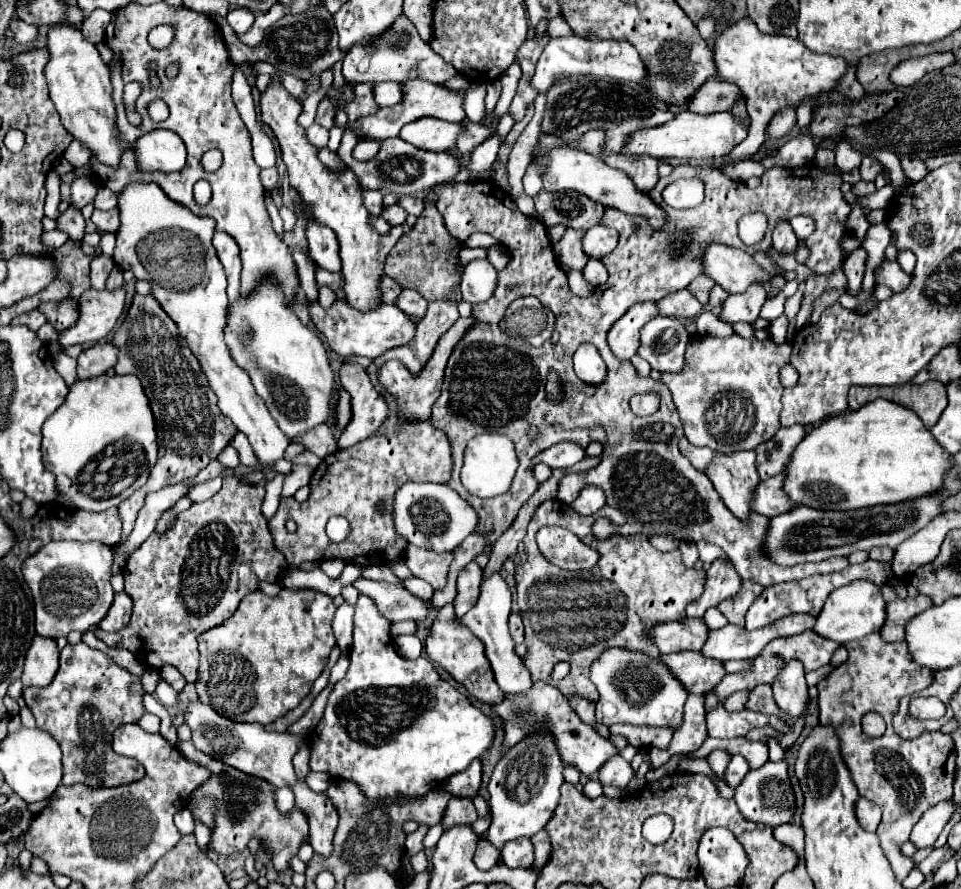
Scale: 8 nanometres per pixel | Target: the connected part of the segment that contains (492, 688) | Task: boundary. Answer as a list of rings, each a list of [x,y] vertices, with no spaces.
[[[445,605],[439,611],[439,615],[425,639],[425,651],[433,663],[443,667],[457,683],[463,683],[467,687],[467,691],[473,697],[477,697],[479,701],[489,703],[489,705],[499,705],[505,699],[505,693],[499,691],[499,685],[495,683],[493,671],[487,663],[483,643],[479,643],[479,639],[475,635],[471,635],[471,631],[467,631],[465,627],[453,623],[453,613],[451,613],[449,605]]]

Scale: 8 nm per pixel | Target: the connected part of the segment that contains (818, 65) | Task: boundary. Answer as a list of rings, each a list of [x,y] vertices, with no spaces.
[[[749,17],[729,25],[717,37],[713,53],[719,75],[729,83],[735,83],[743,91],[751,117],[751,133],[731,151],[729,161],[745,159],[747,155],[755,155],[759,151],[761,143],[765,141],[765,125],[773,117],[775,109],[781,109],[787,103],[797,103],[807,95],[833,91],[843,75],[847,75],[847,71],[851,69],[843,59],[811,53],[799,39],[761,33]]]

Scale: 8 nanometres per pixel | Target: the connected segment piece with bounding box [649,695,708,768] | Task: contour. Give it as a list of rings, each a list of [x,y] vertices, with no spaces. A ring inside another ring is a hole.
[[[689,695],[683,725],[673,733],[669,747],[651,747],[649,750],[653,768],[660,767],[674,755],[694,752],[703,744],[708,736],[705,715],[703,695]]]

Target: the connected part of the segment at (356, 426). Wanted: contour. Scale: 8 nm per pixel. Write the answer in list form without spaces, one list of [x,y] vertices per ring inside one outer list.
[[[345,363],[339,371],[339,379],[343,389],[351,395],[351,421],[337,441],[339,449],[347,449],[375,435],[375,431],[387,419],[389,408],[384,398],[373,391],[363,367]]]

